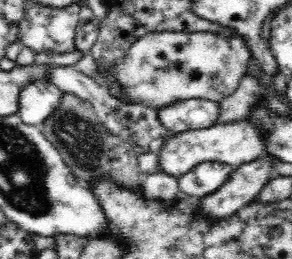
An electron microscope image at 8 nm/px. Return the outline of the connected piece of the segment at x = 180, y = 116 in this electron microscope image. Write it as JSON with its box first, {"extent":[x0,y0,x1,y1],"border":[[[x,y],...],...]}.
{"extent":[156,99,217,133],"border":[[[204,99],[174,101],[163,109],[156,109],[157,120],[172,133],[207,128],[215,125],[217,102]]]}

